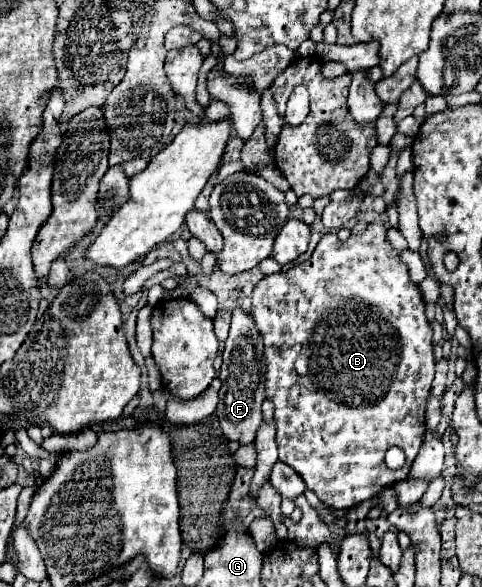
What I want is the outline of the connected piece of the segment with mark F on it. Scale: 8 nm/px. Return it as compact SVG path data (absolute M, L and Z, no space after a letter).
M237 301L233 307L231 317L231 329L229 337L225 341L223 349L223 365L219 371L221 389L219 389L219 405L217 405L217 417L221 423L221 429L227 439L237 441L241 445L249 445L255 439L255 431L259 423L263 421L261 415L261 403L265 401L265 357L263 357L263 337L251 317L241 303Z

